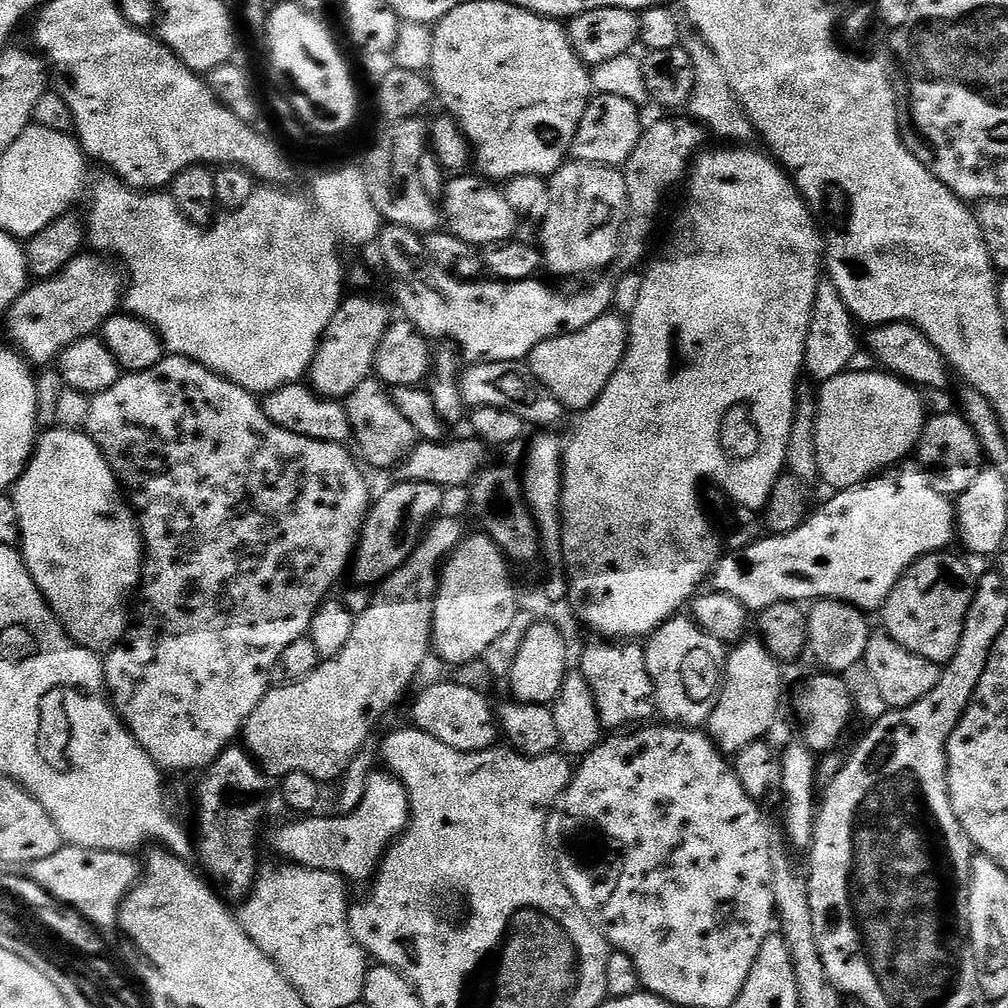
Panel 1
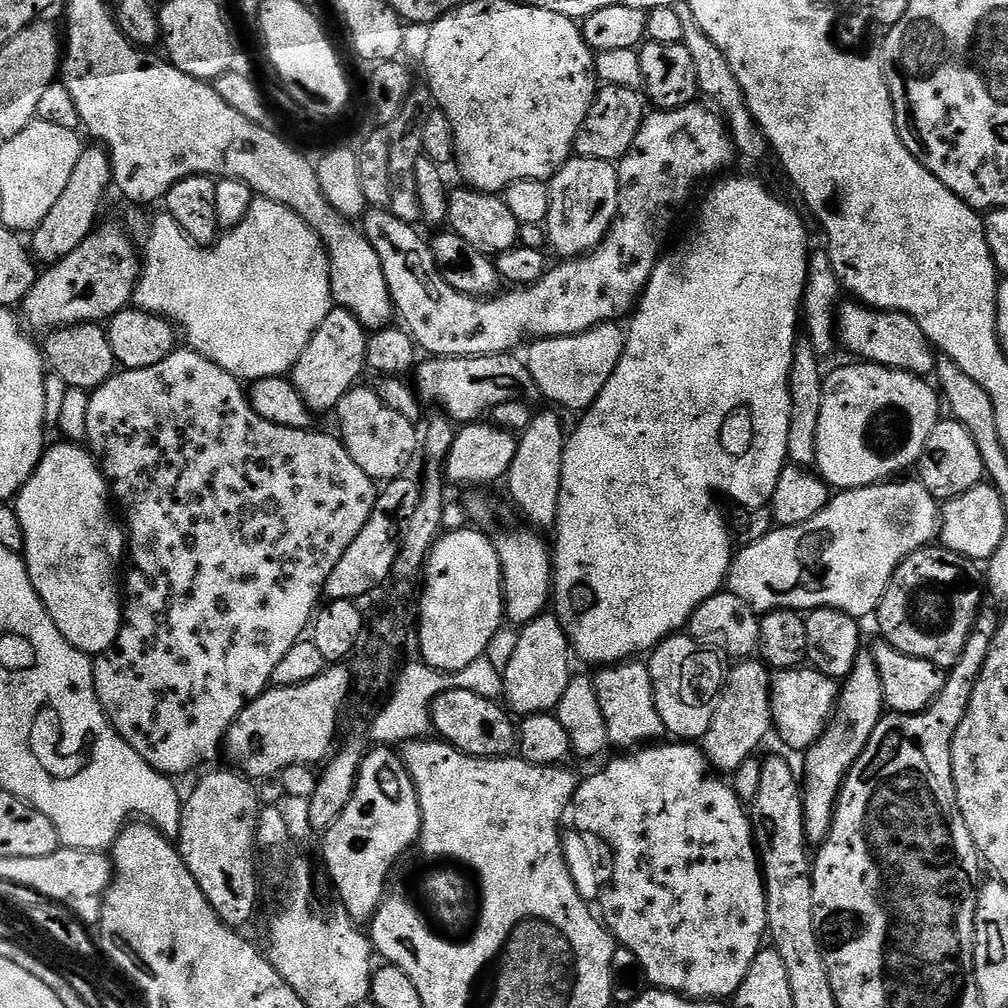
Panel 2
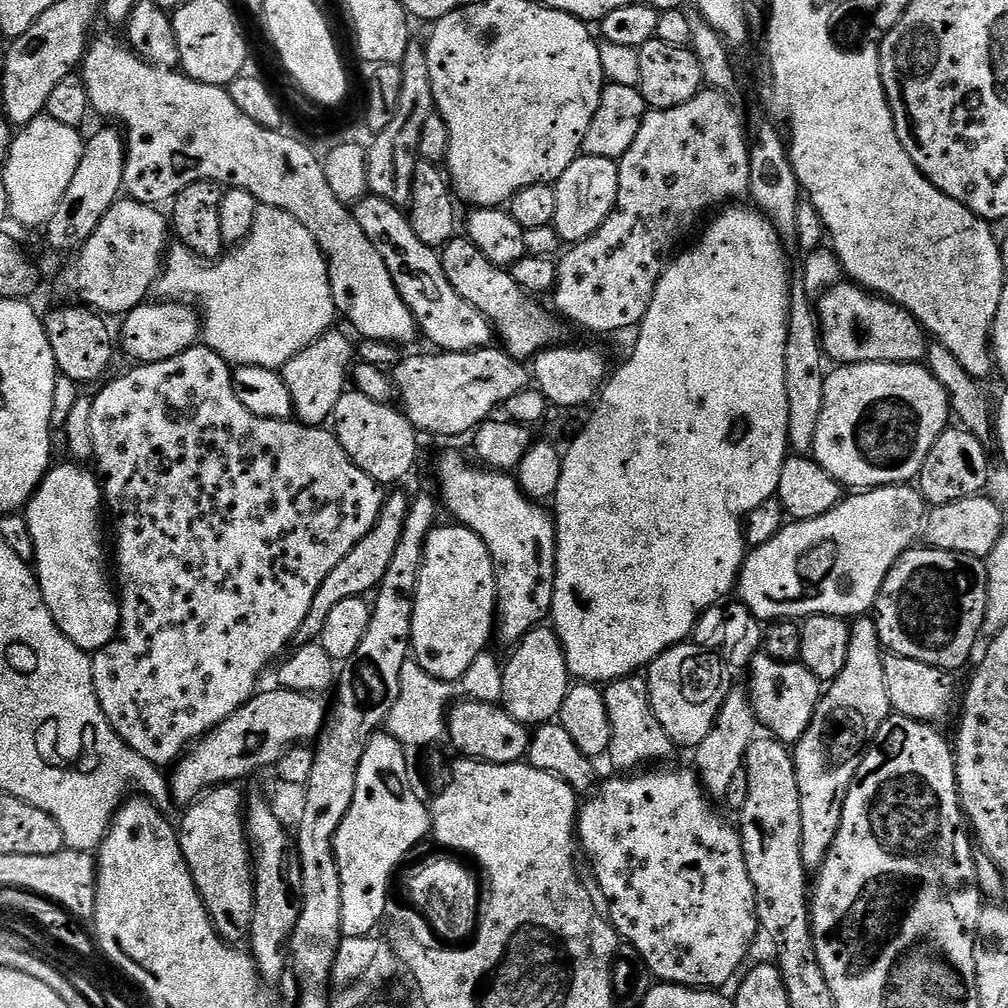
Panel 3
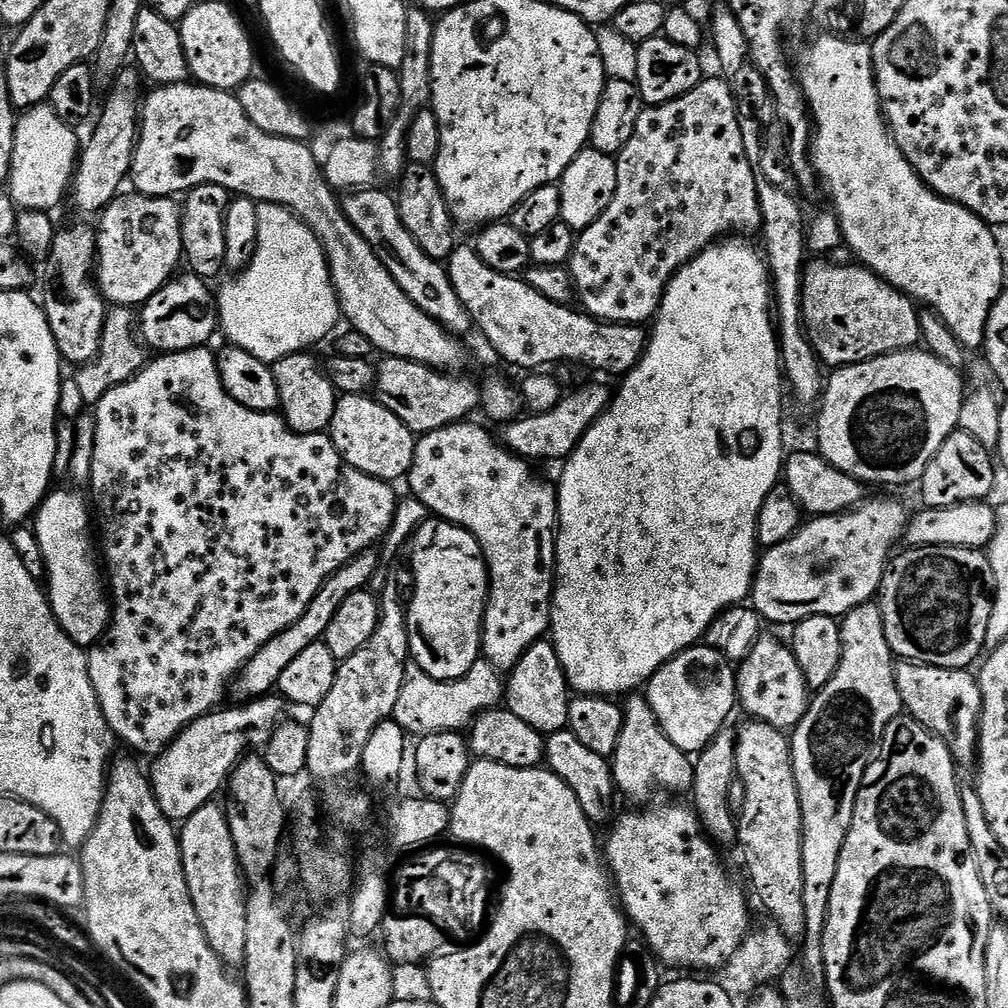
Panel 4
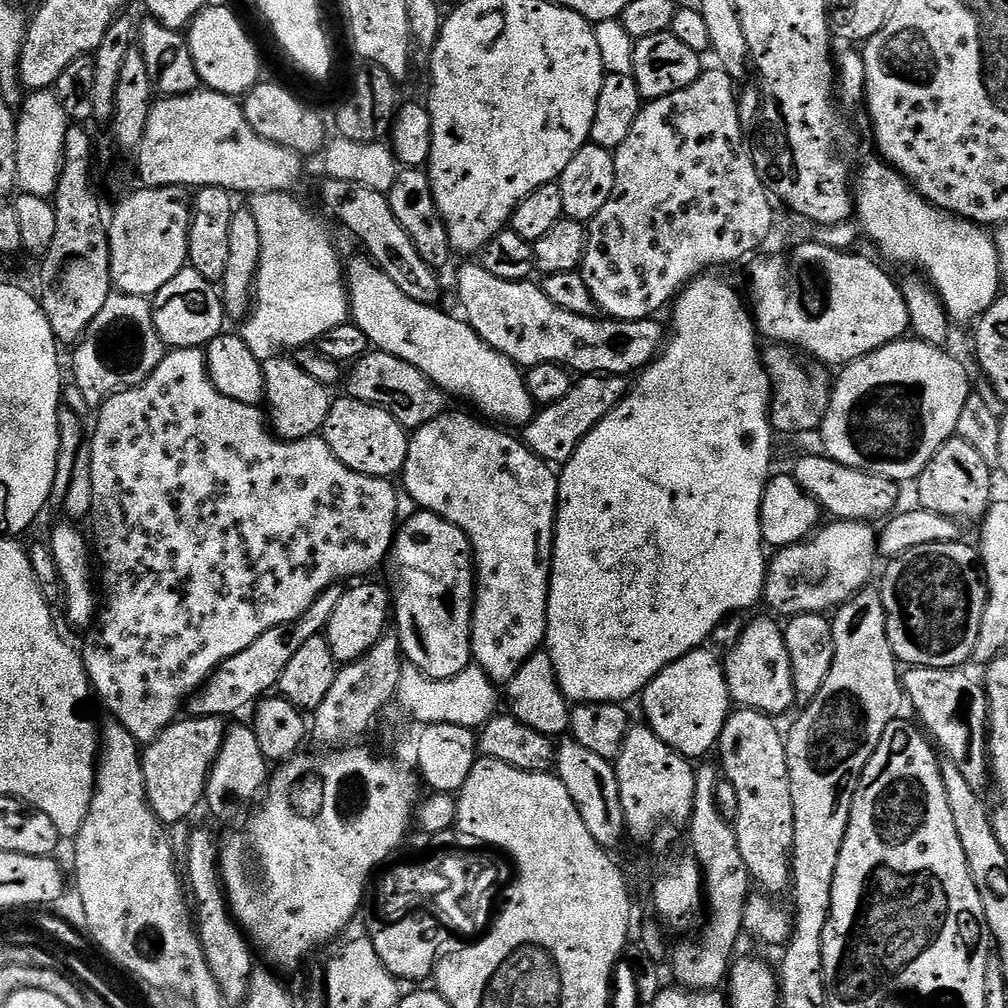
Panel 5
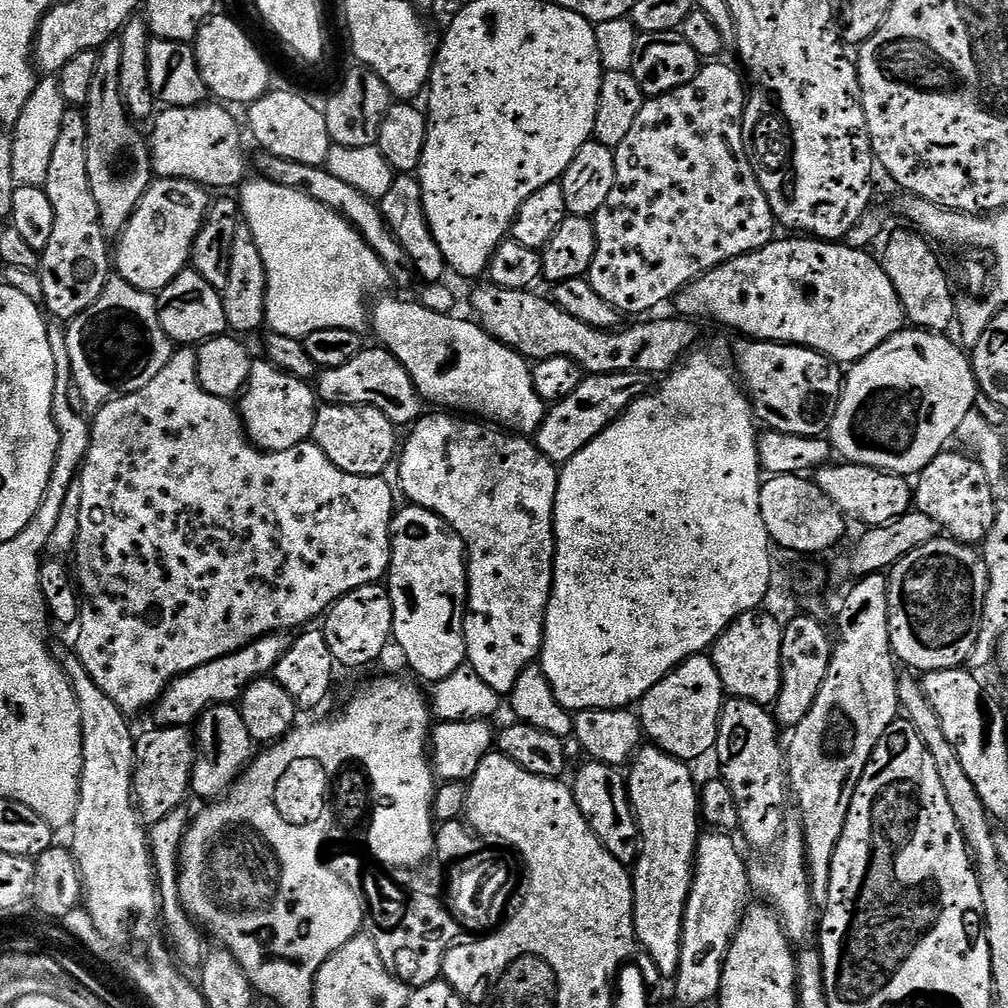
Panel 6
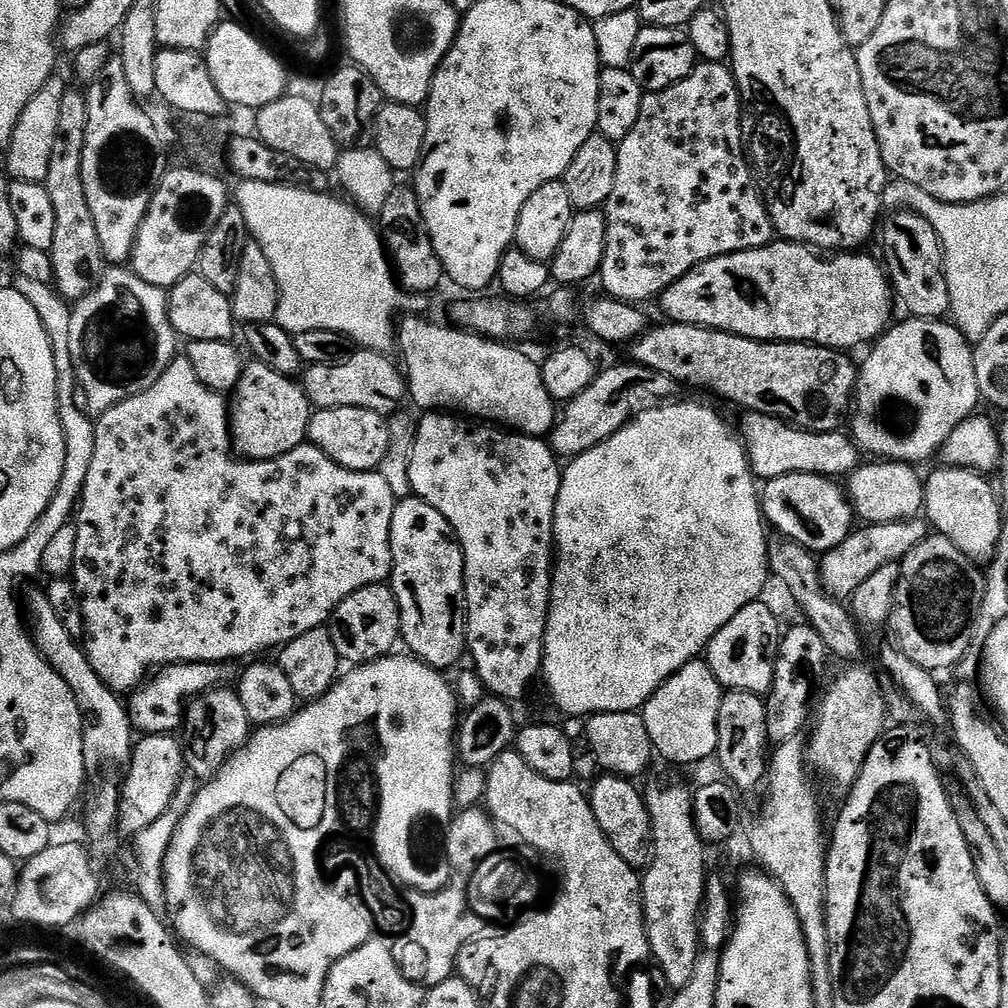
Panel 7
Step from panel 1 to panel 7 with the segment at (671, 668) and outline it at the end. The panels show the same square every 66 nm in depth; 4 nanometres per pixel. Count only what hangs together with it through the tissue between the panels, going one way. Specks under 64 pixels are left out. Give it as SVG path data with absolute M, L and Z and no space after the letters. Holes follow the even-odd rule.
M700 658L691 660L682 670L675 672L669 680L644 703L642 715L646 722L646 730L650 733L655 755L672 764L700 764L703 760L712 760L718 746L718 710L722 689L718 678L710 670L710 666Z

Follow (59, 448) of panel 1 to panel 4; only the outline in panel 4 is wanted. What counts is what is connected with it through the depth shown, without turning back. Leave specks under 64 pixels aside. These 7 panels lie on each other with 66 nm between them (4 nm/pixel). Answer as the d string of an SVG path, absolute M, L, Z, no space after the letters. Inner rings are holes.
M71 487L58 488L49 491L34 513L34 531L38 546L42 546L42 558L48 571L48 605L52 607L54 618L64 633L75 644L91 646L97 640L105 639L110 619L110 596L102 579L98 552L94 547L94 520L90 515L89 501L85 497L84 501L79 496L81 493Z

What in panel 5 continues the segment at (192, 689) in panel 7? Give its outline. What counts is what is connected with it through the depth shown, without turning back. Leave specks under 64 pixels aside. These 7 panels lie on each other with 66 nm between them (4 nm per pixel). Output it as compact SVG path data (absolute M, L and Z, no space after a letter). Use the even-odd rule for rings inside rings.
M333 586L327 588L324 593L315 600L293 624L274 626L274 630L266 630L259 638L254 638L246 650L234 654L234 658L226 658L216 668L216 671L204 681L198 691L187 701L186 708L193 717L218 716L229 718L235 712L243 708L251 709L261 698L269 695L279 685L282 678L282 670L293 660L294 654L304 643L310 642L310 638L321 635L327 629L330 622L330 614L334 614L334 606L338 606L338 598L341 589Z

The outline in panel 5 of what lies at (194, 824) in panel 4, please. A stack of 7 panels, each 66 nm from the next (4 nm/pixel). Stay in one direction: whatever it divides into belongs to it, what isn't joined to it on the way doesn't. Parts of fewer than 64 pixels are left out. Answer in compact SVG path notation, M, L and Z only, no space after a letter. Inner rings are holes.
M193 827L191 829L191 831L189 831L189 833L188 833L188 851L187 851L184 859L186 859L186 862L188 864L188 876L187 876L187 872L186 872L187 881L188 881L188 878L190 880L190 882L188 881L188 886L189 886L191 895L193 892L193 894L196 898L196 904L198 906L198 910L196 909L195 914L194 914L194 918L195 918L196 925L197 925L197 932L199 934L200 944L203 946L204 957L207 960L207 965L210 966L211 973L214 974L215 981L218 982L218 986L220 988L220 993L224 996L225 1003L230 1006L232 1006L232 1004L236 1004L236 1006L238 1006L243 1003L245 997L248 994L248 980L252 976L252 971L256 967L256 962L252 960L252 954L250 952L250 950L252 951L252 948L251 948L250 942L247 938L247 935L243 932L243 929L240 928L238 923L236 923L236 921L231 913L230 904L229 904L227 895L225 894L225 891L223 894L222 888L218 882L217 872L218 872L218 854L219 854L219 852L220 852L220 848L218 845L216 845L216 836L214 833L211 832L210 829Z

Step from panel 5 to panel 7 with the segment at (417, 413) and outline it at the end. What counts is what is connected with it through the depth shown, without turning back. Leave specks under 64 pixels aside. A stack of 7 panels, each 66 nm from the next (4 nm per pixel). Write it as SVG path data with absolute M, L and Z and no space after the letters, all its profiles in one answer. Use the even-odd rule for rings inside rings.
M353 350L342 362L334 366L309 364L303 369L302 387L313 409L337 408L338 406L358 406L374 410L385 418L399 413L406 404L406 376L397 361L383 352Z

